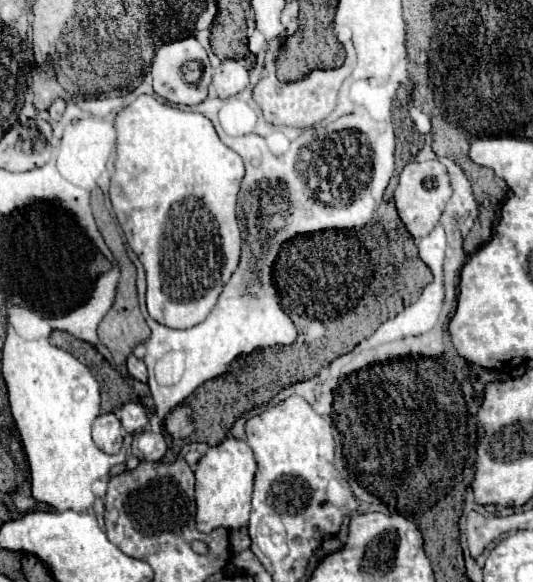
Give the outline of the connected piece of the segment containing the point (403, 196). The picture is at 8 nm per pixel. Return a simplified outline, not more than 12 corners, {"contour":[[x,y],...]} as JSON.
{"contour":[[406,163],[394,191],[414,239],[426,237],[450,195],[448,171]]}

